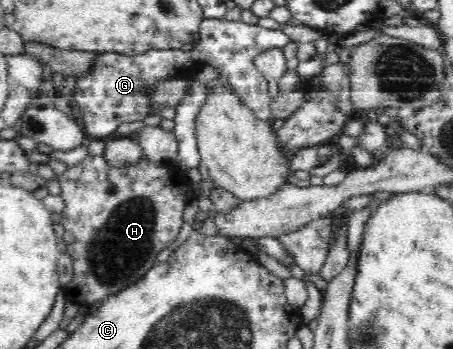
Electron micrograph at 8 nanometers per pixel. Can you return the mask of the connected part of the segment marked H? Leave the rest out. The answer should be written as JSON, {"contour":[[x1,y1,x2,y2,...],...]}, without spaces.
{"contour":[[97,154,68,167,57,179,62,191,60,195,66,204,60,219,64,229,60,242,73,264,73,277,64,290,65,296,69,301,87,307,120,293,128,285,139,281,155,265,157,255,177,239,183,223,183,211,195,197,194,185,187,177,186,169,175,163,163,164,145,159,113,166]]}

